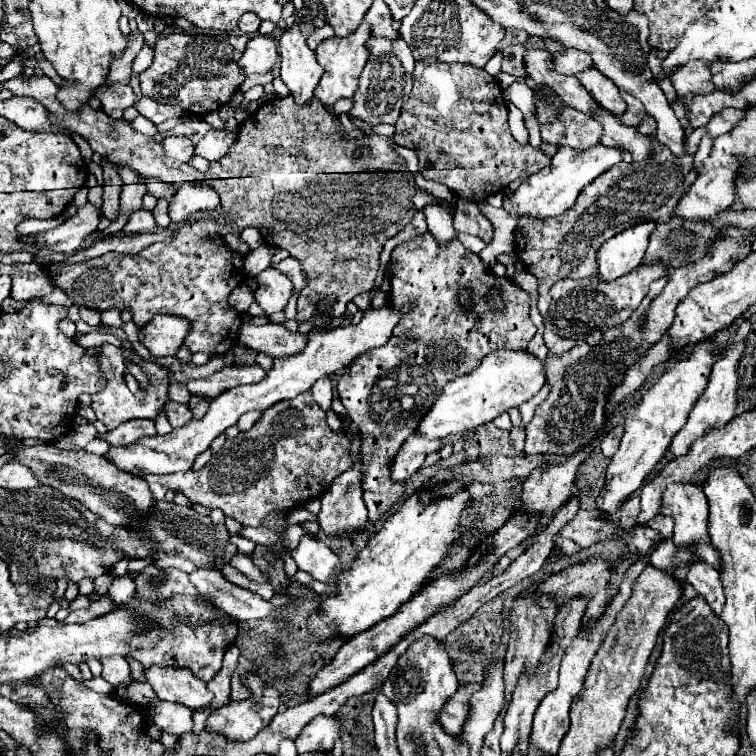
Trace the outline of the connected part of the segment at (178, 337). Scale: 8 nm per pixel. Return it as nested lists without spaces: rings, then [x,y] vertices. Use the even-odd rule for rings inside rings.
[[[155,315],[147,325],[139,329],[139,341],[155,357],[177,355],[183,345],[185,335],[189,333],[189,321],[171,315]]]

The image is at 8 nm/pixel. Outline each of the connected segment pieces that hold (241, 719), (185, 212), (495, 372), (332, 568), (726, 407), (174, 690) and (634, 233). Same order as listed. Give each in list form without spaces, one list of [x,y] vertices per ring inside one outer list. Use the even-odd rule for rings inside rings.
[[[261,697],[261,699],[243,699],[243,701],[229,701],[227,705],[215,709],[207,721],[205,721],[205,731],[213,735],[223,735],[229,741],[249,741],[255,737],[255,733],[265,727],[273,715],[279,713],[281,701],[275,697]]]
[[[181,183],[173,201],[169,203],[169,217],[173,223],[187,223],[197,211],[215,211],[221,207],[221,199],[211,185],[205,183]]]
[[[499,349],[483,357],[481,365],[469,375],[457,377],[445,385],[443,395],[433,403],[429,415],[421,419],[419,431],[429,439],[467,433],[473,427],[493,421],[499,413],[529,401],[545,385],[545,367],[527,349]]]
[[[309,535],[299,541],[299,547],[291,551],[291,557],[301,571],[311,573],[313,579],[323,583],[333,583],[341,573],[341,559],[323,541]]]
[[[735,343],[731,349],[725,349],[723,351],[723,357],[713,365],[713,371],[711,371],[711,377],[709,377],[709,383],[707,383],[707,389],[705,393],[701,395],[701,399],[695,403],[693,411],[689,413],[689,419],[685,423],[685,427],[673,437],[671,445],[669,445],[669,451],[673,453],[673,457],[683,457],[689,453],[691,445],[703,437],[705,433],[713,431],[713,429],[721,429],[725,427],[733,417],[735,417],[735,407],[737,407],[737,383],[739,383],[739,375],[737,375],[737,365],[739,365],[739,359],[743,355],[743,343]]]
[[[153,665],[153,667],[145,669],[145,677],[147,677],[147,683],[153,687],[153,691],[157,693],[157,697],[163,701],[181,703],[191,709],[199,709],[213,701],[213,693],[207,689],[207,683],[201,681],[199,677],[195,677],[187,667],[157,667],[157,665]]]
[[[639,223],[605,241],[597,251],[597,277],[601,281],[615,281],[631,273],[641,263],[653,229],[655,223]]]

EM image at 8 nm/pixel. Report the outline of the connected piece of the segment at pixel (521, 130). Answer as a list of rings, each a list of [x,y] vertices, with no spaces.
[[[509,103],[507,107],[509,107],[509,127],[511,127],[513,137],[515,137],[517,143],[521,143],[521,145],[529,143],[527,129],[525,129],[525,121],[523,121],[523,113],[521,113],[513,103]]]

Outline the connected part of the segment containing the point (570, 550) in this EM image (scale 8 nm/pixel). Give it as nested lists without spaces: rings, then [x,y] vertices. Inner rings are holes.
[[[557,535],[554,540],[555,547],[559,547],[563,554],[572,556],[578,553],[582,548],[574,541]]]

